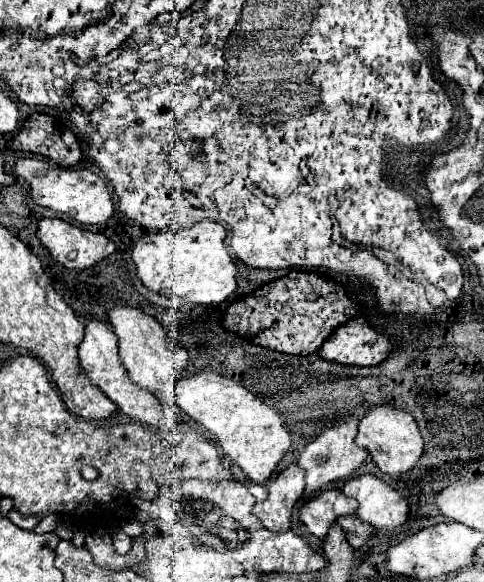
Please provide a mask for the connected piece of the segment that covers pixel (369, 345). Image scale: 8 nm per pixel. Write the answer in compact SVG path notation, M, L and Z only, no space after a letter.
M354 317L336 327L318 355L340 365L378 365L394 349L394 343L376 331L364 317Z

